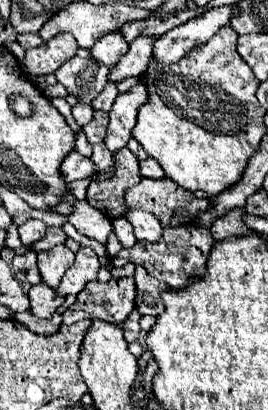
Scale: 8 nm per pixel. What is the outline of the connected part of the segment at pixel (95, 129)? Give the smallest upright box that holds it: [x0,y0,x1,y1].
[82,110,108,144]

